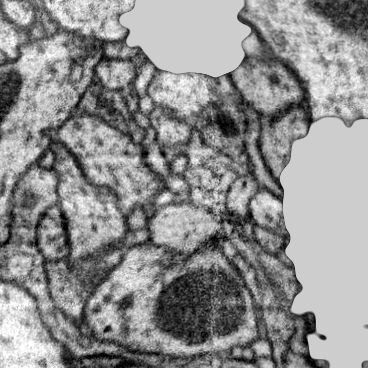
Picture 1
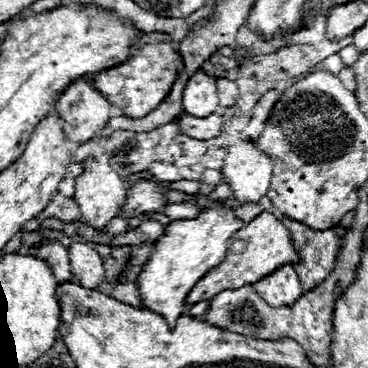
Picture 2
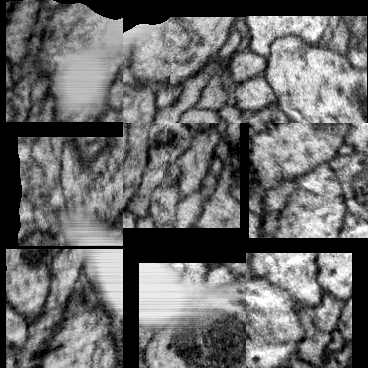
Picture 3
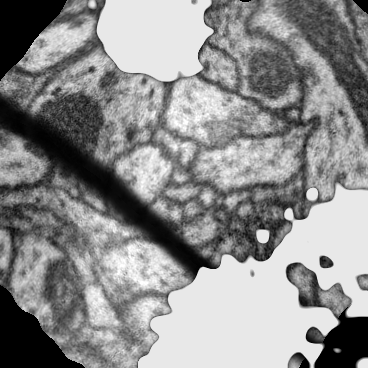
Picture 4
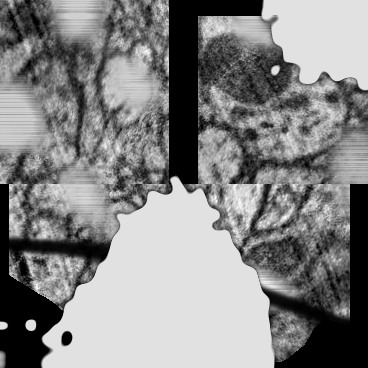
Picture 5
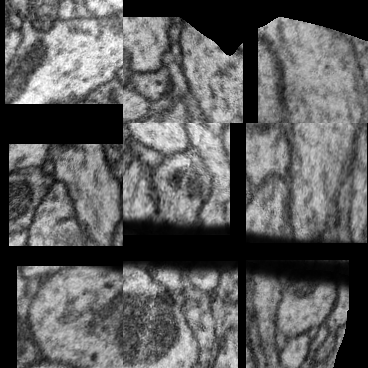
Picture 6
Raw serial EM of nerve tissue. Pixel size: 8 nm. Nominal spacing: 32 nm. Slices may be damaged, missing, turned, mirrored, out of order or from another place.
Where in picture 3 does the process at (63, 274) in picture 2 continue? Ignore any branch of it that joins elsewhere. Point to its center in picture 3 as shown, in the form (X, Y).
(243, 67)

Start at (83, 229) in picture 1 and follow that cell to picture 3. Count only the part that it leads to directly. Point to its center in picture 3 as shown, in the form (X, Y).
(311, 223)

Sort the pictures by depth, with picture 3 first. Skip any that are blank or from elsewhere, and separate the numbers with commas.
3, 6, 5, 4, 2, 1

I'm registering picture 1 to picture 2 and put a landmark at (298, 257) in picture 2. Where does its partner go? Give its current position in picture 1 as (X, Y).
(72, 267)

